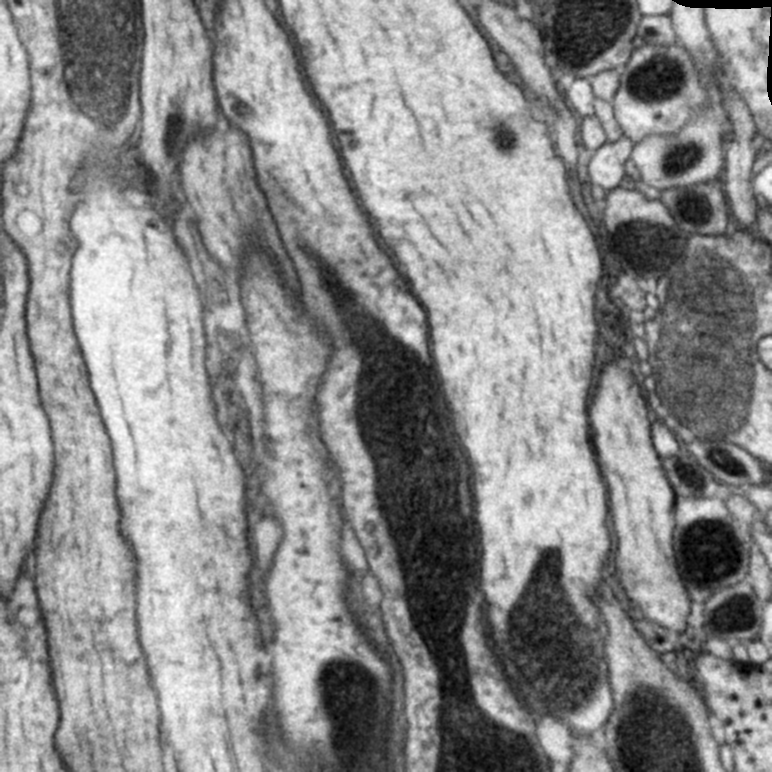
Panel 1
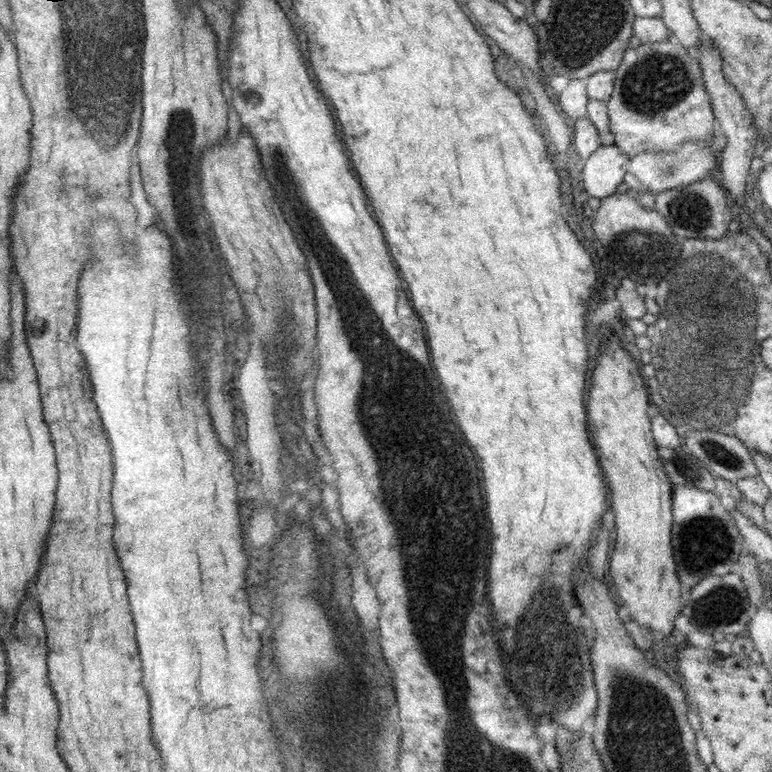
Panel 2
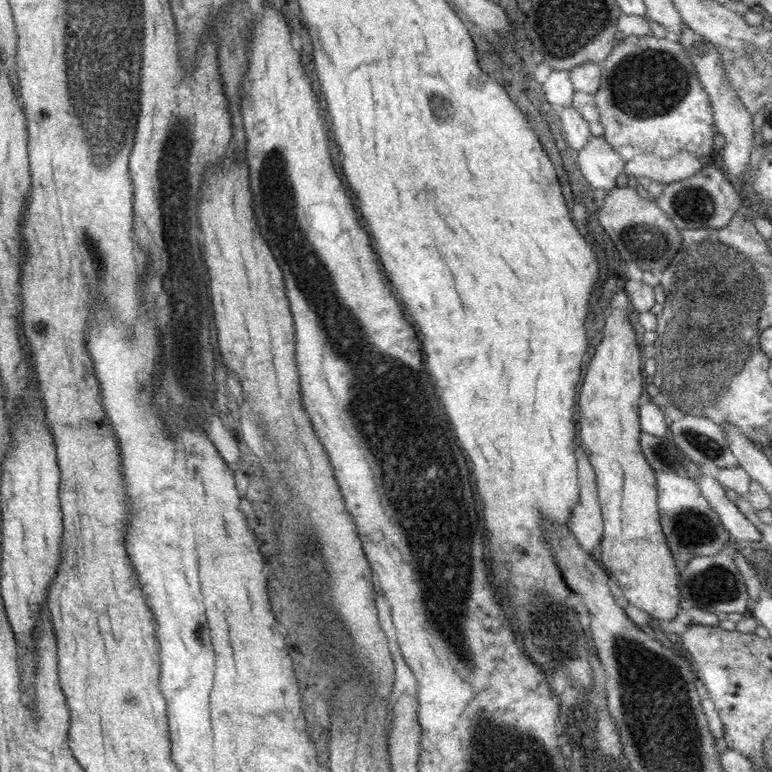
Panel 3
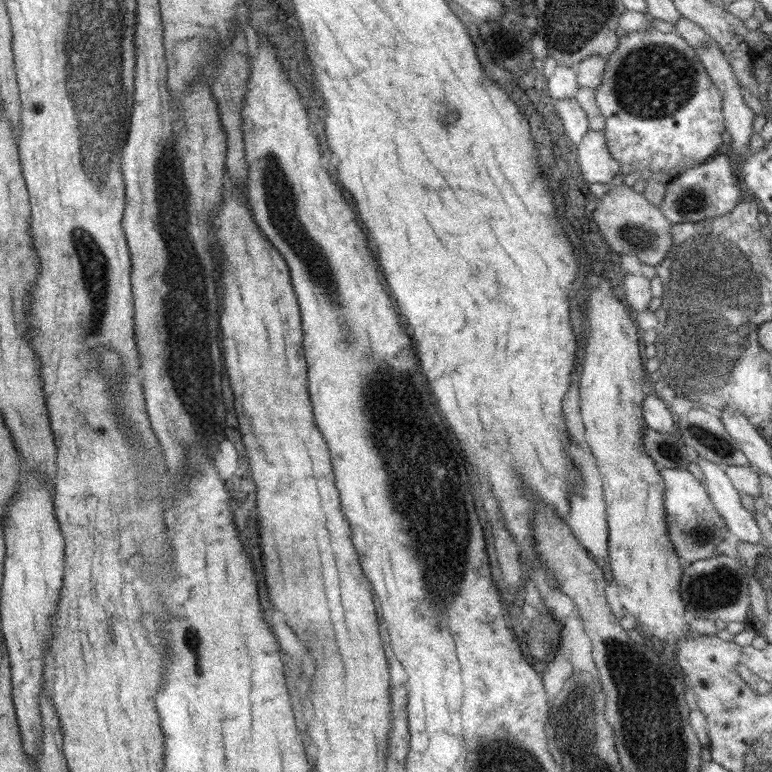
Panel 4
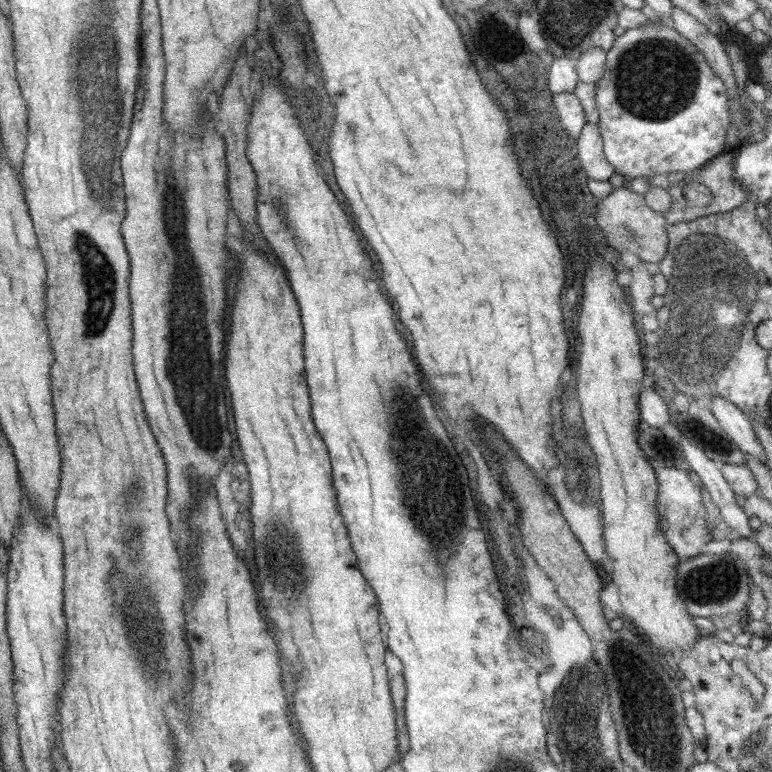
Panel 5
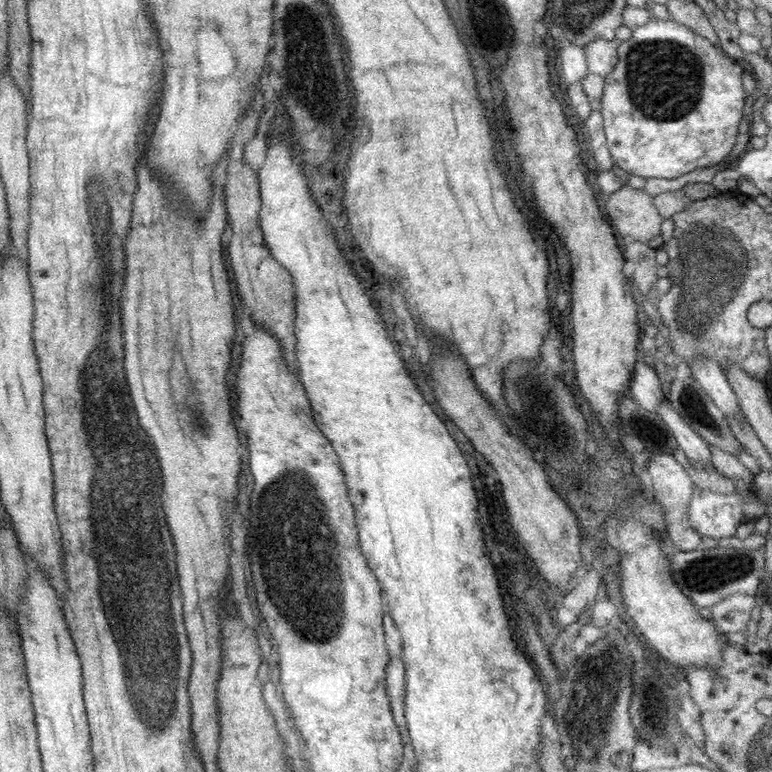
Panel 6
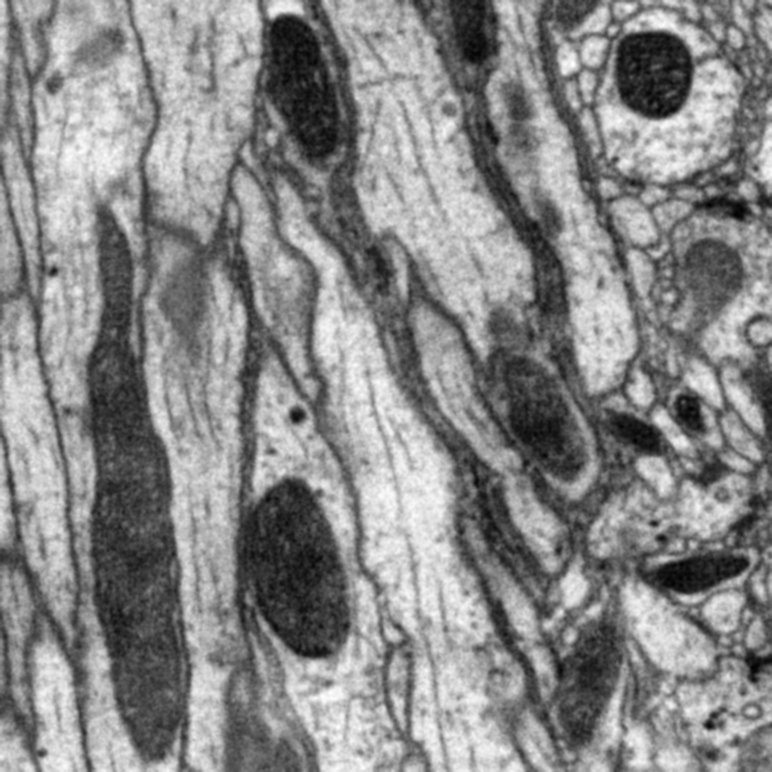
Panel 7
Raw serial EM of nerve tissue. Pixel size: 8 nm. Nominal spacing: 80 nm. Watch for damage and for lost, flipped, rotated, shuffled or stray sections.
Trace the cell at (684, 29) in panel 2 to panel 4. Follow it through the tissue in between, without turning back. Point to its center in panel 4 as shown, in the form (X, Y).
(659, 7)

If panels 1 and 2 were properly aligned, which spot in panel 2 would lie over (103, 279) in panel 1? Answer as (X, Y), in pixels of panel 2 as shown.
(107, 293)

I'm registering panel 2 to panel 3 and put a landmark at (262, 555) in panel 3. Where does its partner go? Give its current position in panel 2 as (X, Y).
(248, 556)

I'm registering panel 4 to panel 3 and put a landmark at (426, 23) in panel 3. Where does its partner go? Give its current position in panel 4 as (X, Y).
(429, 27)

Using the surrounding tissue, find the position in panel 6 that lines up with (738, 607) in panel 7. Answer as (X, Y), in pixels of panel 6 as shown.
(748, 604)

